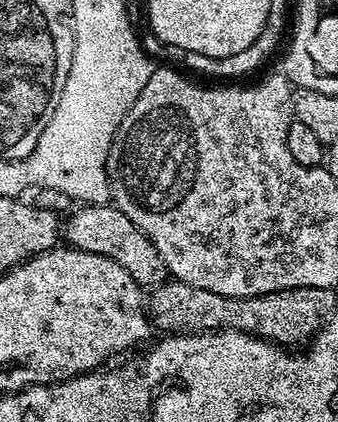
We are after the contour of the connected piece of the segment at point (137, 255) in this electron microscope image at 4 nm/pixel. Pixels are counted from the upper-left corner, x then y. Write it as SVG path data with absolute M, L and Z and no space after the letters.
M86 204L79 208L82 209L75 209L64 224L64 238L71 247L82 249L88 253L100 253L104 257L110 257L119 262L120 266L124 266L133 280L141 287L155 288L166 282L168 273L160 258L159 251L117 206Z

